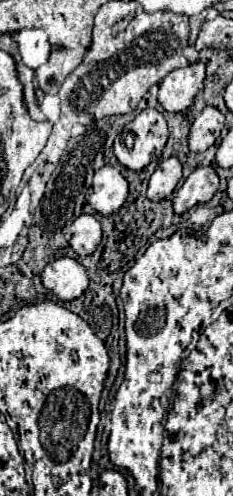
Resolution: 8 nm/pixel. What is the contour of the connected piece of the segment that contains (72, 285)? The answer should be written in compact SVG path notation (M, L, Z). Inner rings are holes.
M59 258L47 264L41 274L41 280L43 286L63 302L71 302L79 298L89 284L85 268L73 258Z

